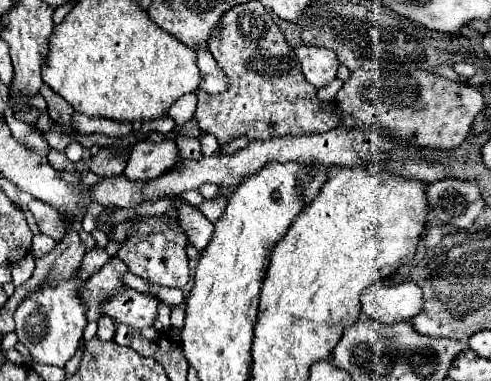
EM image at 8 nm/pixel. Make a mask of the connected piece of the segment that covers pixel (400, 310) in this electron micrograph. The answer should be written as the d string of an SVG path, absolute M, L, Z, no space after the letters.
M412 281L392 287L376 283L362 293L362 311L384 325L410 321L416 313L420 313L422 305L422 291Z

